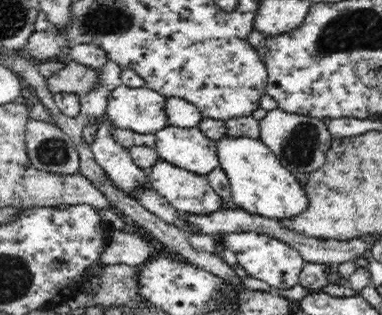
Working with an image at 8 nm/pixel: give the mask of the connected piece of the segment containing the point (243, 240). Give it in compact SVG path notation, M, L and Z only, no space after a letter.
M231 232L223 235L224 247L235 253L238 264L255 279L264 281L271 289L291 289L298 284L305 261L295 248L284 241L257 232Z

